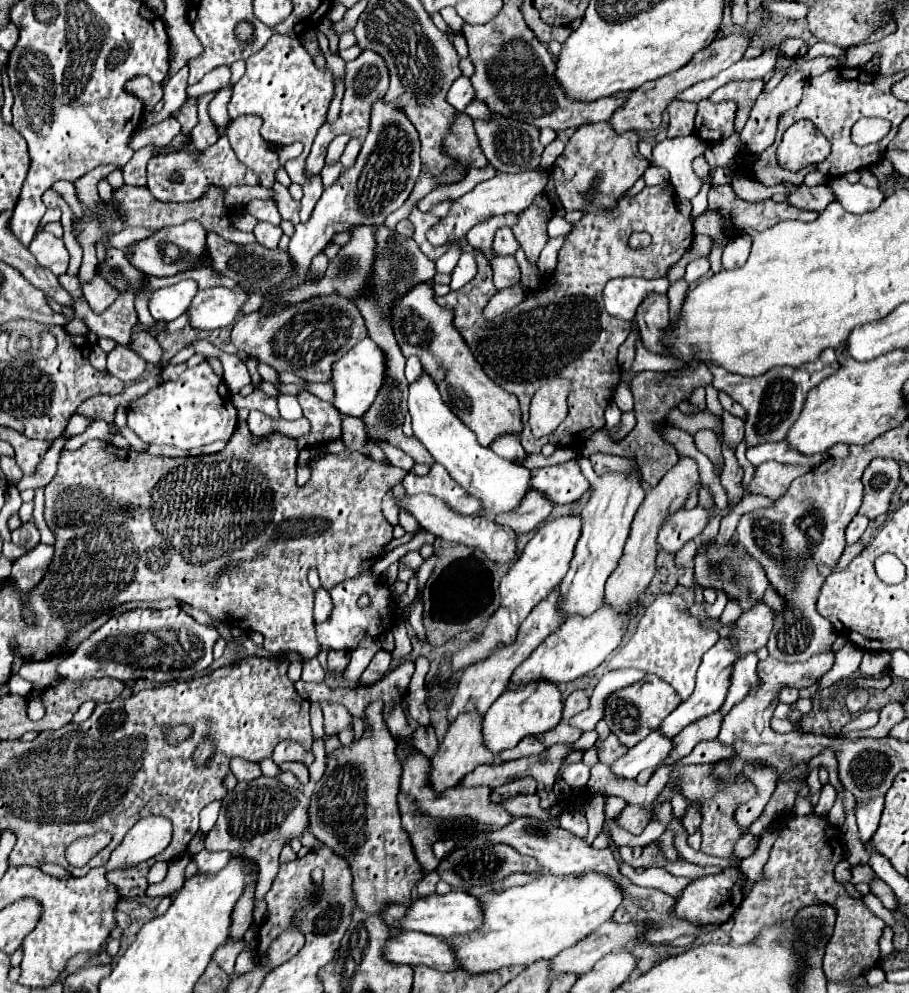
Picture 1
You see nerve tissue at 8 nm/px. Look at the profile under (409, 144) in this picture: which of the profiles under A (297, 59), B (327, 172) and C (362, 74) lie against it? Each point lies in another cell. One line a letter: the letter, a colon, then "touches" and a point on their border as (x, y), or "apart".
A: touches (314, 207)
B: touches (336, 179)
C: touches (370, 117)

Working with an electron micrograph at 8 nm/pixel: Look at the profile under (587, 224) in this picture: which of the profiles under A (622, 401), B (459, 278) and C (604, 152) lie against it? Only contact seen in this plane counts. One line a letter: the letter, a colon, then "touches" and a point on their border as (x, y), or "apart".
A: touches (614, 390)
B: touches (471, 280)
C: touches (605, 209)

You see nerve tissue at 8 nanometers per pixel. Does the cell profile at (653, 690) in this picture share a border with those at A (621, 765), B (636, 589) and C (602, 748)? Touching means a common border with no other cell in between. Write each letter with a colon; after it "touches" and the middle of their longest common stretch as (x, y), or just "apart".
A: touches (643, 739)
B: apart
C: touches (622, 743)

